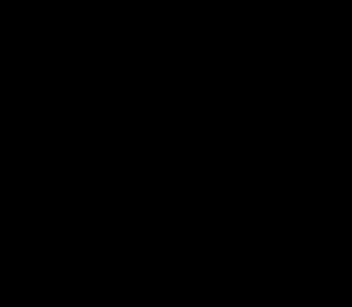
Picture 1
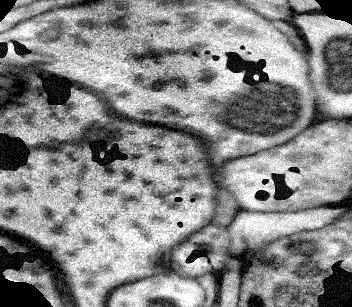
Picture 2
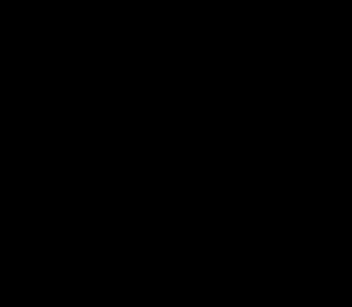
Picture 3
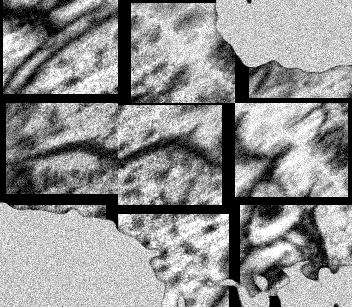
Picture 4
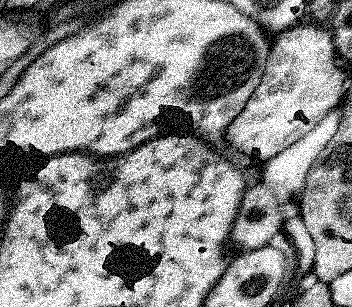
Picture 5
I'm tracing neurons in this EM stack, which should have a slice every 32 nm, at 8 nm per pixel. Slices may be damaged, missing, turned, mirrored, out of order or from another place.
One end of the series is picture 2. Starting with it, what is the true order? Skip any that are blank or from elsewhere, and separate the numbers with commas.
2, 5, 4

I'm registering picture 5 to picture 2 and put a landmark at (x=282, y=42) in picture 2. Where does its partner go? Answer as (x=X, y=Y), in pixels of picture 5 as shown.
(x=198, y=1)

